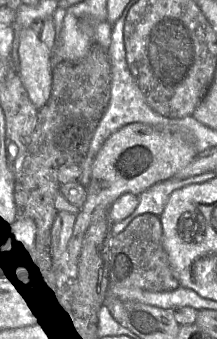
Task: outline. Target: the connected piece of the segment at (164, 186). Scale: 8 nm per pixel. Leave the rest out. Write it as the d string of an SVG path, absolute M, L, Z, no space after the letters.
M175 177L154 184L140 194L138 205L132 213L133 218L144 213L151 213L160 218L172 192L182 187L184 181Z

